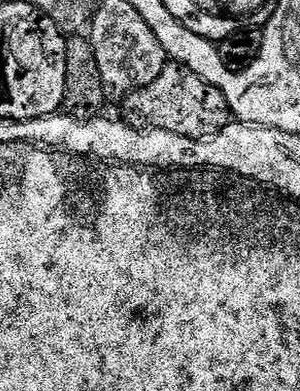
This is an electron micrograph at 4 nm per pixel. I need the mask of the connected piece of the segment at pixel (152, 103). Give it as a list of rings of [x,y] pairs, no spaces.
[[[169,64],[164,70],[165,67],[144,89],[132,95],[133,103],[129,106],[130,114],[127,119],[130,127],[152,128],[157,132],[177,134],[181,138],[194,140],[212,138],[225,129],[227,107],[221,93],[212,86],[206,86],[201,79],[176,64]]]

